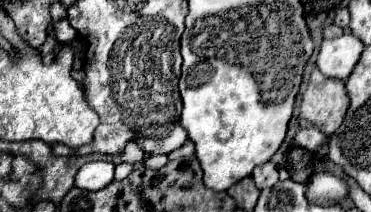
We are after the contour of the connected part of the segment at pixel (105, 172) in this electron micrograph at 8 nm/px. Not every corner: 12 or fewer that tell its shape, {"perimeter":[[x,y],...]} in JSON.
{"perimeter":[[90,161],[76,173],[76,187],[104,189],[114,179],[114,163]]}

